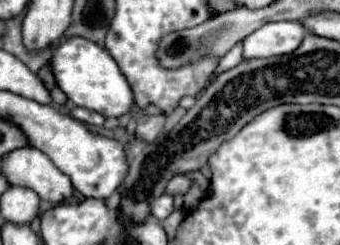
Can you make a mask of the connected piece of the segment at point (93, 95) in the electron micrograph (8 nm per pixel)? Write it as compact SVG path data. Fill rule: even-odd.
M62 37L60 45L50 57L50 67L56 85L76 107L92 109L104 117L120 117L128 113L134 105L132 89L126 77L120 73L112 55L104 47L98 47L84 37Z

